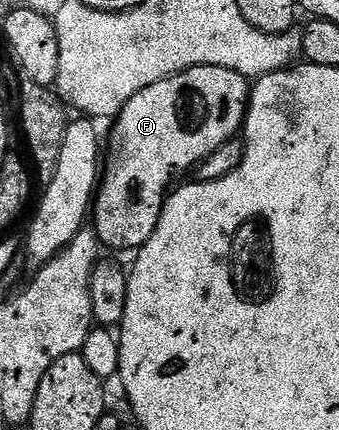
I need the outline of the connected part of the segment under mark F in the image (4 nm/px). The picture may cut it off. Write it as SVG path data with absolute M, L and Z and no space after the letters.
M197 66L191 68L187 72L179 72L176 76L170 76L167 80L157 82L153 86L149 86L145 90L141 90L125 107L121 109L117 119L114 121L115 133L111 136L111 161L105 164L105 171L101 176L101 183L98 185L97 191L93 197L93 231L95 237L98 238L100 245L104 249L112 248L115 252L131 252L141 249L145 246L145 242L149 242L149 238L153 234L153 230L157 230L157 222L161 218L161 210L163 202L169 195L169 189L172 187L171 180L175 180L178 176L183 176L187 171L198 169L199 165L210 158L213 153L221 146L225 146L231 140L236 139L240 135L243 122L247 118L247 101L249 99L249 80L240 72L234 72L228 68L214 68L213 66Z

